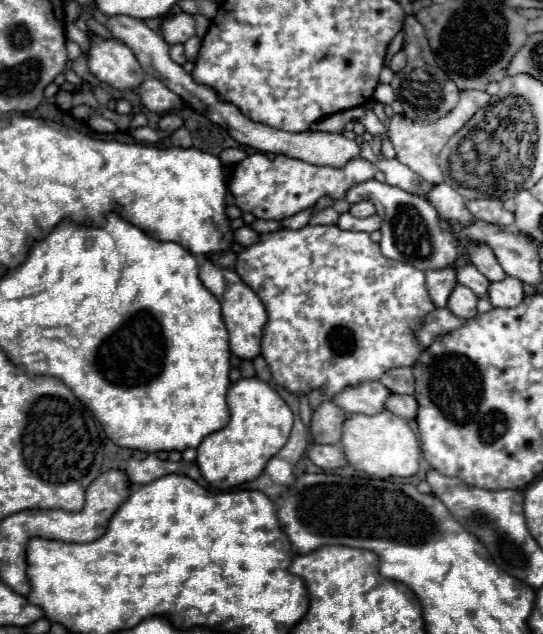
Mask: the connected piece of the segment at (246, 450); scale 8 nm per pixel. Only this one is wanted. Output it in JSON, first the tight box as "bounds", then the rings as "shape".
{"bounds":[197,378,293,490],"shape":[[[259,378],[235,382],[227,392],[227,404],[231,412],[229,424],[223,430],[205,436],[197,448],[197,466],[203,478],[219,490],[231,490],[255,480],[265,470],[265,464],[285,446],[293,426],[289,406],[271,384],[261,382]]]}

